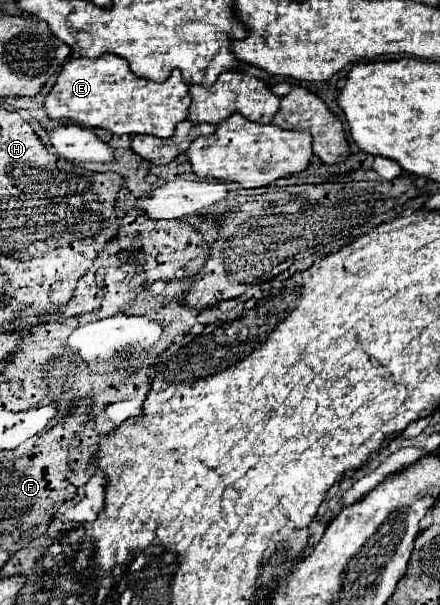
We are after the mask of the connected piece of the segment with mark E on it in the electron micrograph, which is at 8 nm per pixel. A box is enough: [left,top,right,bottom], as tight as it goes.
[44,54,190,138]

